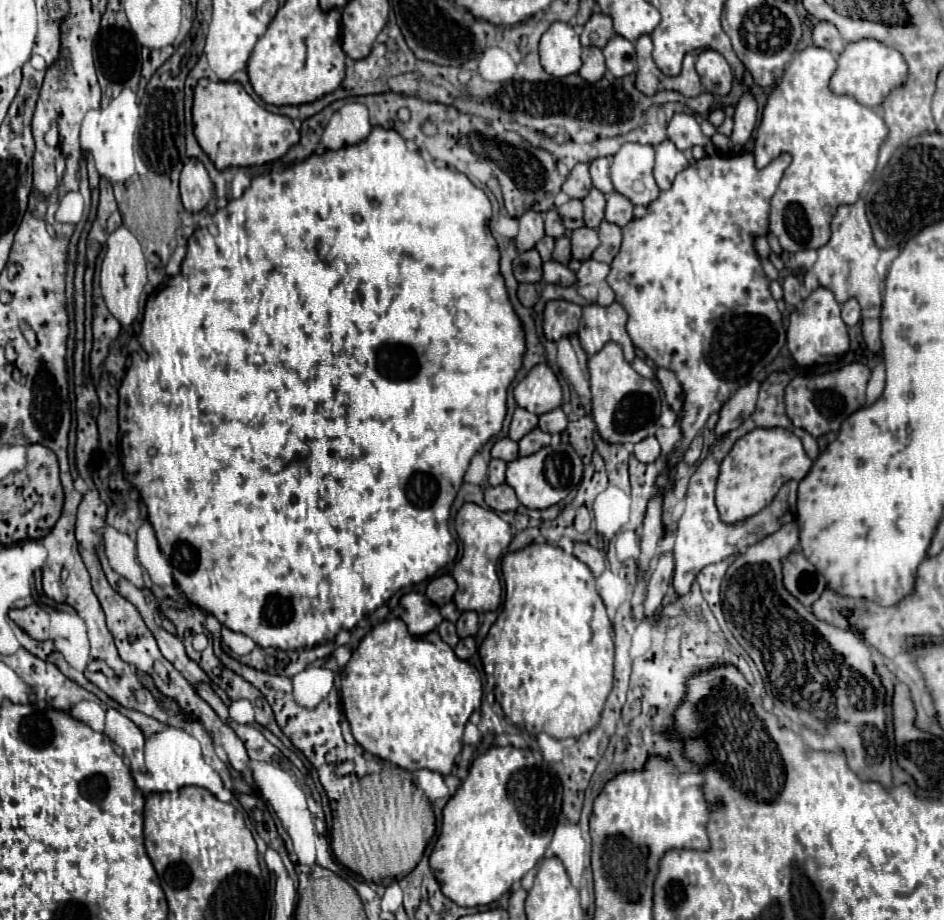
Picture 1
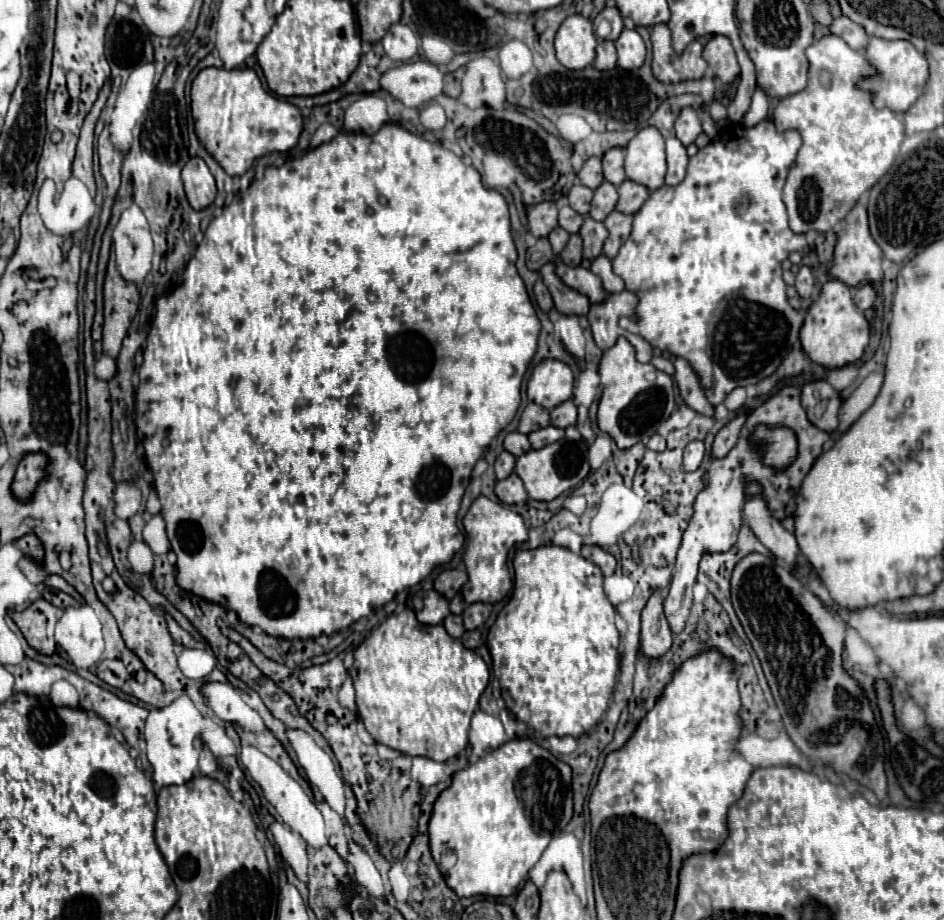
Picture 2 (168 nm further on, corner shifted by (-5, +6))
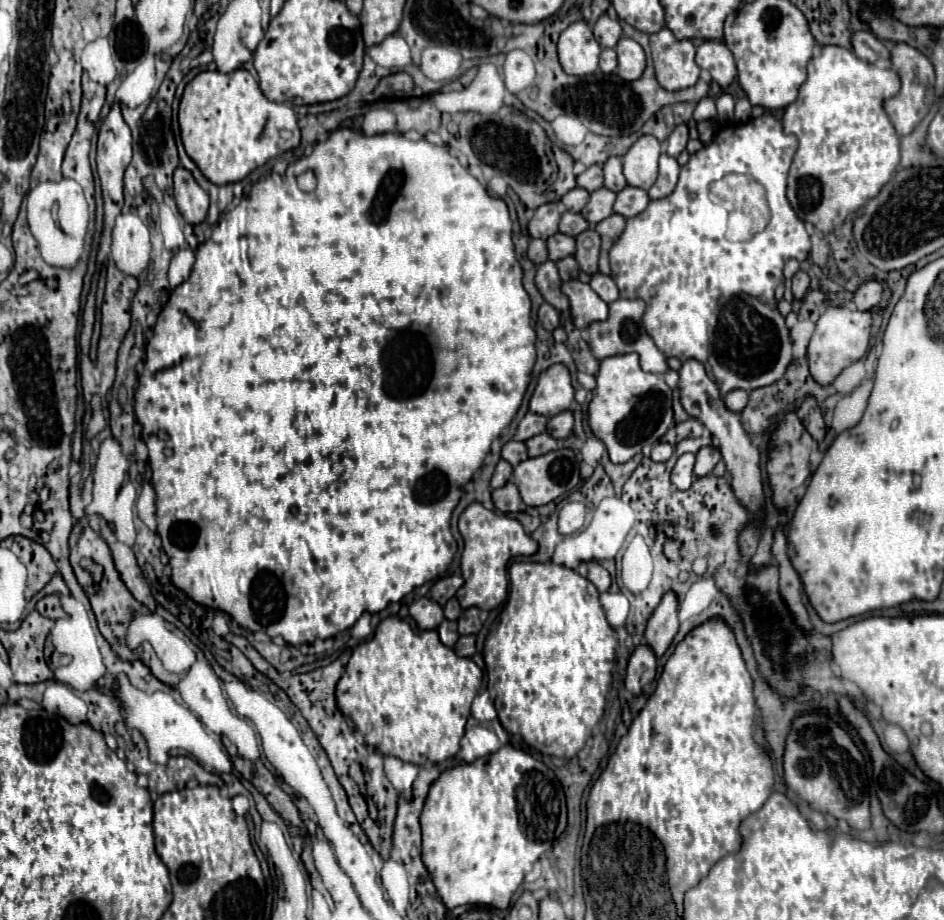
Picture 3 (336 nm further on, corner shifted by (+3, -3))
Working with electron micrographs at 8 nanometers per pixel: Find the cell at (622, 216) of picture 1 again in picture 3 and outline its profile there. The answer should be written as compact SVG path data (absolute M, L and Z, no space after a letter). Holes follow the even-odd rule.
M626 186L616 196L614 212L624 216L624 218L632 218L632 216L640 214L648 206L648 202L650 202L650 198L648 198L648 194L644 190L634 188L634 186Z

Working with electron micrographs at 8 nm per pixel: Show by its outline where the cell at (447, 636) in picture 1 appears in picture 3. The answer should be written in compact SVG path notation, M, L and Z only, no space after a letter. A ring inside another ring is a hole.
M444 620L440 626L438 626L438 634L440 634L440 640L446 644L446 646L454 646L456 640L458 640L458 630L456 630L456 622L452 620Z

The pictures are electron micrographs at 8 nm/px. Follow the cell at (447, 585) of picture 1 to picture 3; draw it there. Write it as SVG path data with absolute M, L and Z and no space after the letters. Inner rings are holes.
M456 574L446 576L446 578L440 578L440 580L430 588L430 596L432 596L440 606L444 606L444 604L456 594L456 590L458 590L462 584L464 584L462 576L456 576Z

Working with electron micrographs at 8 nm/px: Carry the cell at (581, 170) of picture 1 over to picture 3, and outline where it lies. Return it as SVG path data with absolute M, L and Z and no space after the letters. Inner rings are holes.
M594 164L590 168L586 168L580 176L578 176L578 186L588 190L588 192L594 192L598 188L602 188L602 166Z

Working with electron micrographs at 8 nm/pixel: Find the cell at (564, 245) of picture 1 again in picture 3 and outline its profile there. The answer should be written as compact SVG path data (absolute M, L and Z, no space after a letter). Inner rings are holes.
M566 256L566 258L558 260L556 266L558 266L558 272L560 272L562 282L568 282L568 280L572 280L572 278L578 278L578 272L580 272L580 270L578 270L578 264L576 264L574 256Z

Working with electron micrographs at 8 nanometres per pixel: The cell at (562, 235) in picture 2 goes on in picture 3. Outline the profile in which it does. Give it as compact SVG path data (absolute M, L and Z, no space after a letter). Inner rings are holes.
M560 232L554 234L552 238L548 238L546 244L548 244L548 258L552 262L556 262L556 260L560 260L564 256L570 256L576 250L574 238L572 236L566 236L566 234L560 234Z

